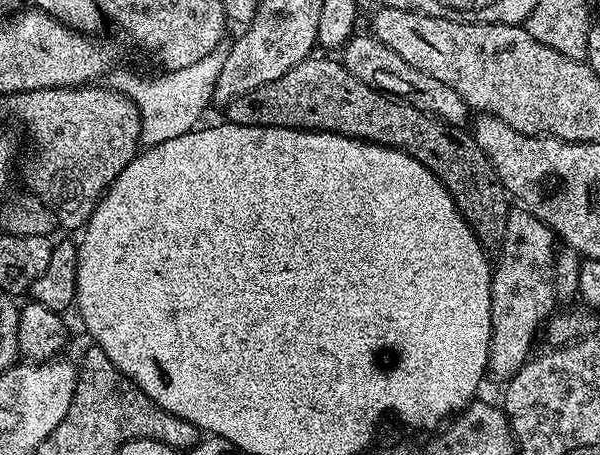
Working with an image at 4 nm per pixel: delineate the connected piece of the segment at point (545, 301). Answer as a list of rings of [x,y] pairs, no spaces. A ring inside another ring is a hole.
[[[527,210],[510,211],[507,234],[499,249],[501,261],[496,261],[491,288],[491,350],[489,372],[507,382],[525,365],[534,351],[533,339],[538,339],[543,325],[554,315],[553,262],[555,259],[553,231]]]

